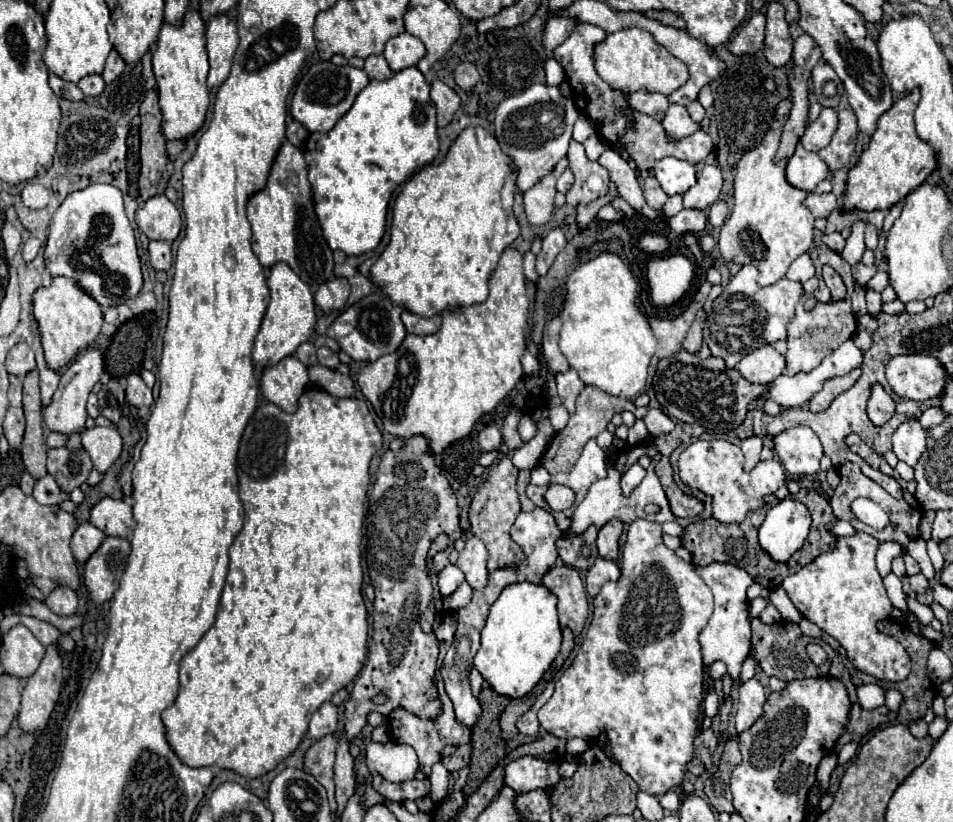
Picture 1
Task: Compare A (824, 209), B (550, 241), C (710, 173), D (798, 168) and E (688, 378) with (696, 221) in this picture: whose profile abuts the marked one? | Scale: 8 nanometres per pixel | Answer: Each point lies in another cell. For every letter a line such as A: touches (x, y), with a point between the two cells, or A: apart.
A: apart
B: apart
C: touches (695, 208)
D: apart
E: apart

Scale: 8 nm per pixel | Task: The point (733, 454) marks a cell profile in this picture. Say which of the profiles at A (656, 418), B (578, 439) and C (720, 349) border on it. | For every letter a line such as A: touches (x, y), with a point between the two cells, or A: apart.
A: apart
B: apart
C: apart

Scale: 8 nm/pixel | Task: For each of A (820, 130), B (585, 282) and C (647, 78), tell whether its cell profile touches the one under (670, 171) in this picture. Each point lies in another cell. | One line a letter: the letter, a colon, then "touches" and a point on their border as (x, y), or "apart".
A: apart
B: apart
C: apart

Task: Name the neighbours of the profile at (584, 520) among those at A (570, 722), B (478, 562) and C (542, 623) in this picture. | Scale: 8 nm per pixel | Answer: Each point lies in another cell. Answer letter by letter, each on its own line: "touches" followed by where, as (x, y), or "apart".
A: touches (647, 520)
B: apart
C: apart

